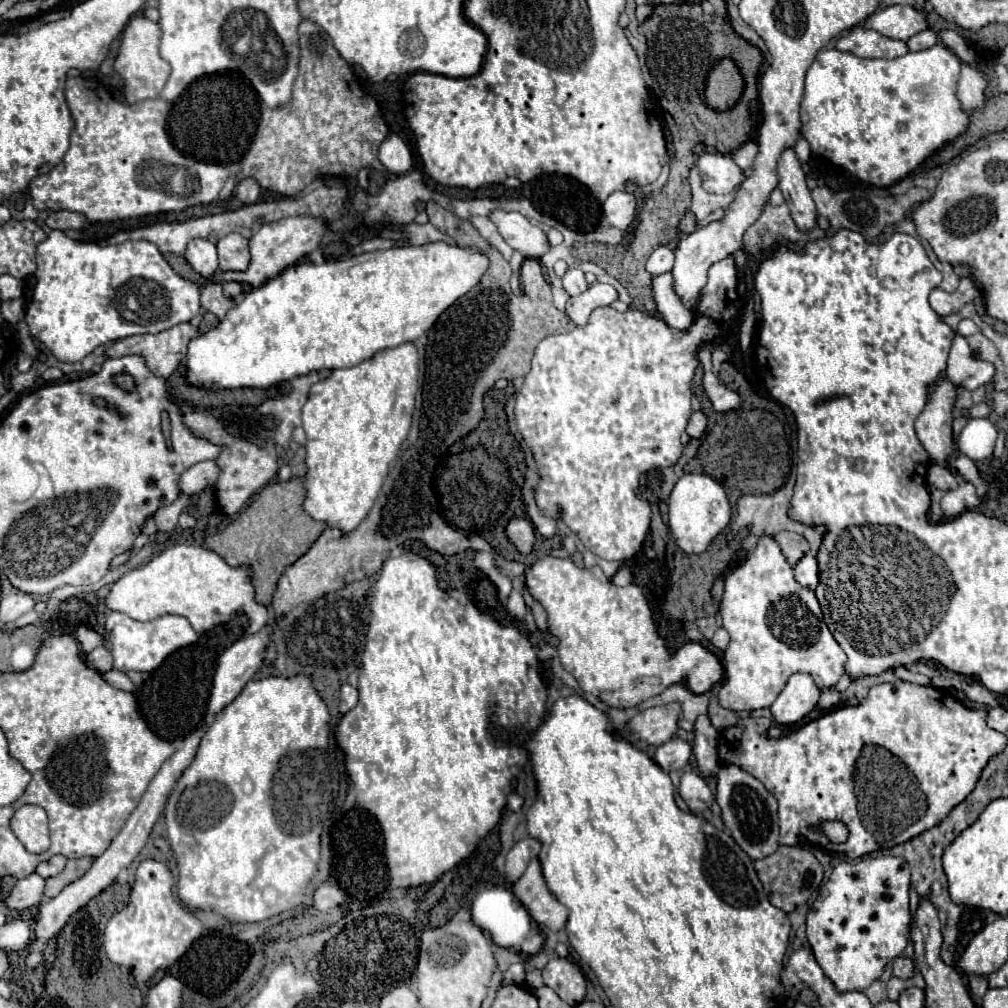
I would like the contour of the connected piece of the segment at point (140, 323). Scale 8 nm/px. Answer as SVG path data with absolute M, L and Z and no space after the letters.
M50 231L48 239L36 247L36 287L26 311L30 335L44 343L62 363L82 361L98 345L142 333L160 333L178 323L192 321L200 313L200 289L196 283L182 279L172 271L156 245L150 241L124 241L118 245L96 245L76 241L64 231Z

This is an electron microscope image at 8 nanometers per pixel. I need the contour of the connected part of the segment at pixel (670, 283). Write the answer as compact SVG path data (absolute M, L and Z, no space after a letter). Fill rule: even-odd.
M666 271L662 275L652 277L652 293L656 301L656 309L664 315L664 319L676 327L676 329L686 329L692 323L692 311L688 311L674 291L674 279L672 271Z

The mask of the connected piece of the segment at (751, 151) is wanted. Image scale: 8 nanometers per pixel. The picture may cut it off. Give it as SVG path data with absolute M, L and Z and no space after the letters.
M746 141L742 147L738 147L734 153L732 153L732 159L734 163L740 167L740 169L750 169L752 163L754 163L754 157L758 153L758 145L754 141Z

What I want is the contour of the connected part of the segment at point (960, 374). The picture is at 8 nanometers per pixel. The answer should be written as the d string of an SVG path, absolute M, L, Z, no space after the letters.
M956 335L952 341L946 377L956 387L964 387L968 391L990 383L994 375L994 365L982 359L976 359L970 345L962 335Z

